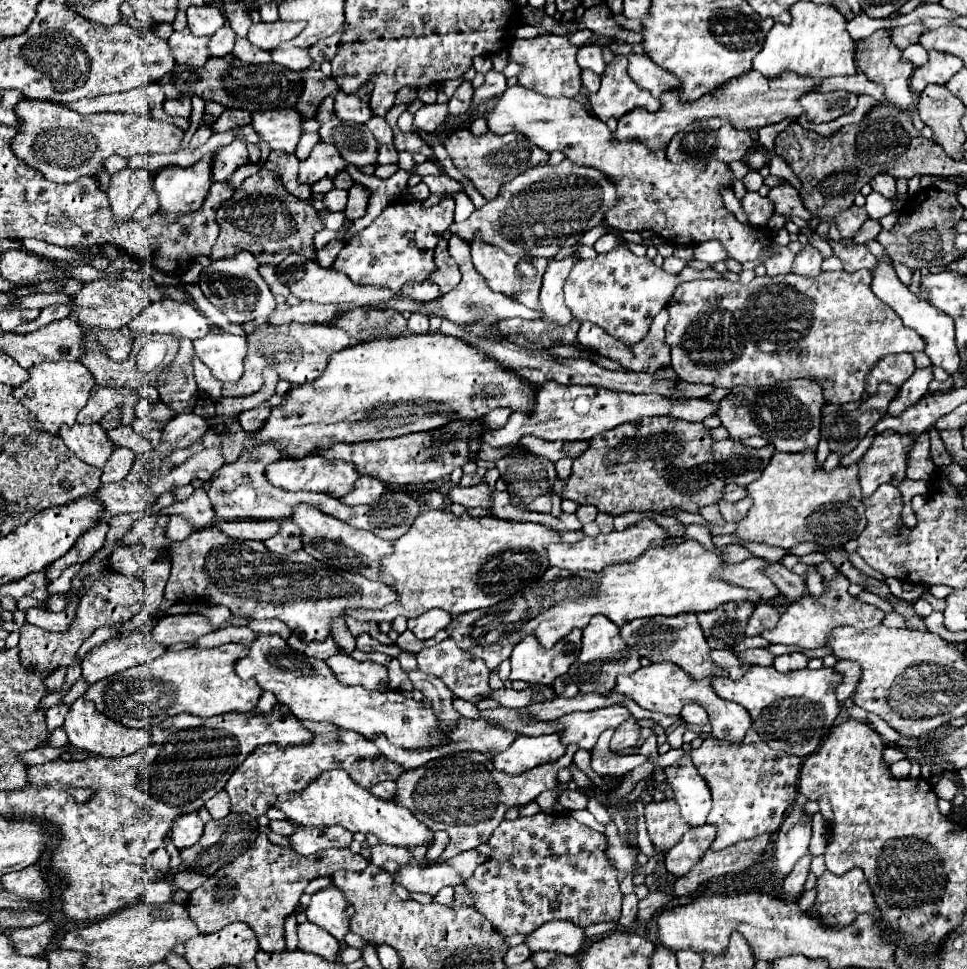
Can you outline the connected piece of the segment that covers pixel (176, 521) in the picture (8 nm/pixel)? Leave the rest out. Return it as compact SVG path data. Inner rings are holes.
M171 515L169 517L169 525L165 527L165 537L169 541L183 541L193 533L193 529L189 527L189 523L185 521L185 517L181 515Z

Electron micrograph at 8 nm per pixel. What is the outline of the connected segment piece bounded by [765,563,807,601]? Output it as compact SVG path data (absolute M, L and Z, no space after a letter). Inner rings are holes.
M769 563L769 567L765 567L765 575L769 575L769 579L773 579L773 583L781 589L781 593L787 595L791 601L807 593L803 577L791 573L781 563Z

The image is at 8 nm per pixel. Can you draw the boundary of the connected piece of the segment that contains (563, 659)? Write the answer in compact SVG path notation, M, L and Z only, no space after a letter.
M573 629L565 639L555 643L553 649L545 651L537 639L527 637L515 645L511 653L511 673L509 681L529 681L529 683L553 683L559 675L567 673L577 661L581 651L581 631Z

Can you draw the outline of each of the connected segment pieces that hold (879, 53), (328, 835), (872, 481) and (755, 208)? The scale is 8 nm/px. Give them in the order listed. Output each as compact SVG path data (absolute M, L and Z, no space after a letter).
M879 29L875 31L873 35L857 41L857 53L855 53L855 59L857 59L857 67L865 73L865 77L873 83L879 83L879 85L885 85L885 99L889 103L893 103L895 107L899 109L905 109L909 111L915 103L915 95L909 87L911 83L911 73L913 73L913 65L903 61L901 59L901 49L893 45L891 41L891 31L889 29Z
M297 825L295 833L289 839L297 853L313 855L313 853L329 849L329 847L349 847L353 843L353 833L345 831L343 827L301 827L301 825Z
M885 431L875 437L869 451L861 457L859 463L859 481L863 487L863 497L869 497L877 491L879 485L891 483L899 485L905 481L907 469L907 453L915 437L901 435L897 431Z
M747 191L747 195L741 199L745 213L749 215L749 223L755 227L765 227L771 215L775 213L773 201L769 197L761 197L759 193Z

